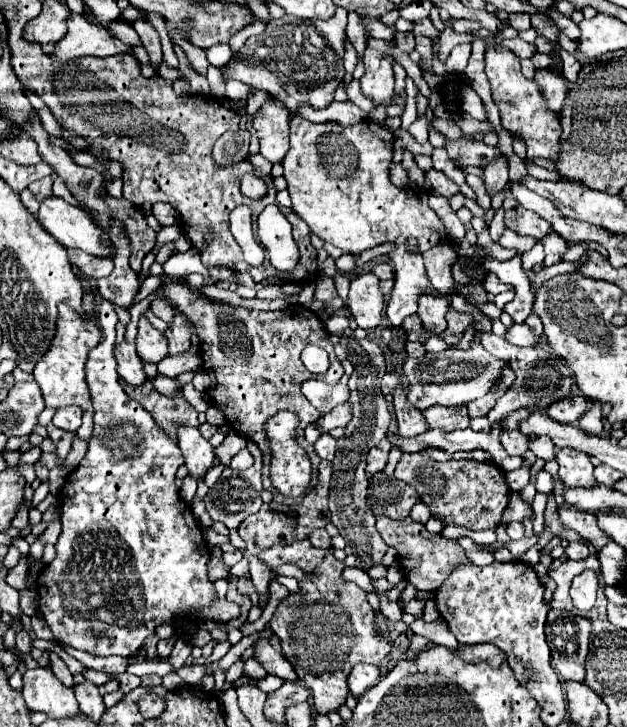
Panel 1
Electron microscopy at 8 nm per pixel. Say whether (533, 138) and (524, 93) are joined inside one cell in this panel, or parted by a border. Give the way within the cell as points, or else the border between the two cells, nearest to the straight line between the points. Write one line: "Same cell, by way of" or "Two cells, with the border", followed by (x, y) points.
Same cell, by way of (526, 116)

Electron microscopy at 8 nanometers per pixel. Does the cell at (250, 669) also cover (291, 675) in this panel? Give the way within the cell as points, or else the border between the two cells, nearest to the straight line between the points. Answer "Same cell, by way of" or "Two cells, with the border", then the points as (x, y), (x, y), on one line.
Two cells, with the border (254, 656), (257, 657), (257, 660), (259, 660), (259, 662), (263, 663), (263, 666), (265, 667), (267, 674)

